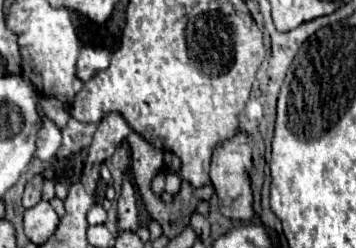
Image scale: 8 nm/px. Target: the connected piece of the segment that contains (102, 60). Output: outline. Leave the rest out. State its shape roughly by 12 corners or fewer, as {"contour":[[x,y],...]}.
{"contour":[[82,47],[78,77],[86,83],[110,65],[106,49]]}

